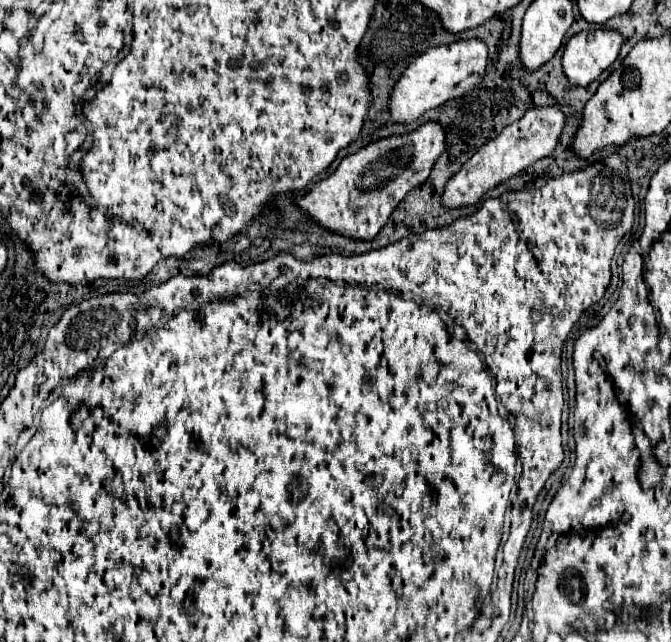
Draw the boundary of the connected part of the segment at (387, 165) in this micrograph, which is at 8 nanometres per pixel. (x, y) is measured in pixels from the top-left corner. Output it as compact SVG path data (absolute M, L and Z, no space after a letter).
M425 122L417 130L401 136L393 144L393 136L381 138L377 142L371 142L363 150L359 150L353 156L347 156L341 160L339 168L329 176L319 180L303 198L297 198L297 204L301 210L305 210L313 220L317 220L321 226L329 228L331 232L343 234L343 236L353 236L361 240L373 240L379 230L389 222L389 216L393 210L399 206L399 202L419 184L427 182L435 162L439 156L449 152L449 142L447 142L447 128L441 126L439 122Z

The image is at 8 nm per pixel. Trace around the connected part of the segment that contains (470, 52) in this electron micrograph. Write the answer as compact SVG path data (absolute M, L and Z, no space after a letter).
M479 38L459 40L453 44L429 48L423 56L415 58L407 66L403 76L397 80L397 86L393 88L393 96L389 102L393 122L409 124L417 120L427 110L449 102L451 90L453 90L453 98L459 98L459 96L472 92L479 79L484 77L487 62L489 62L489 48Z

